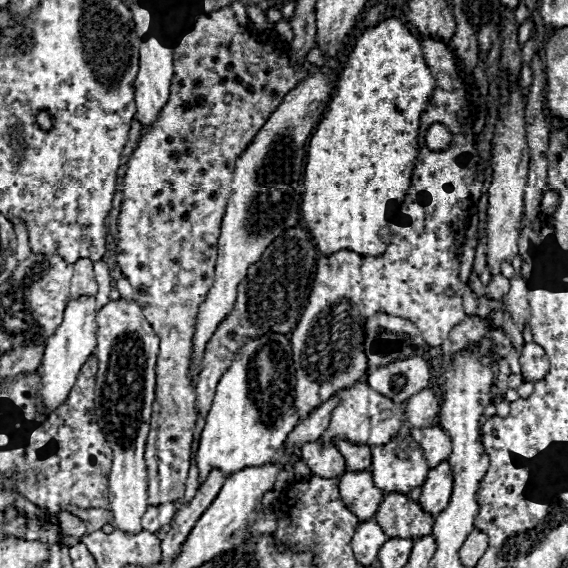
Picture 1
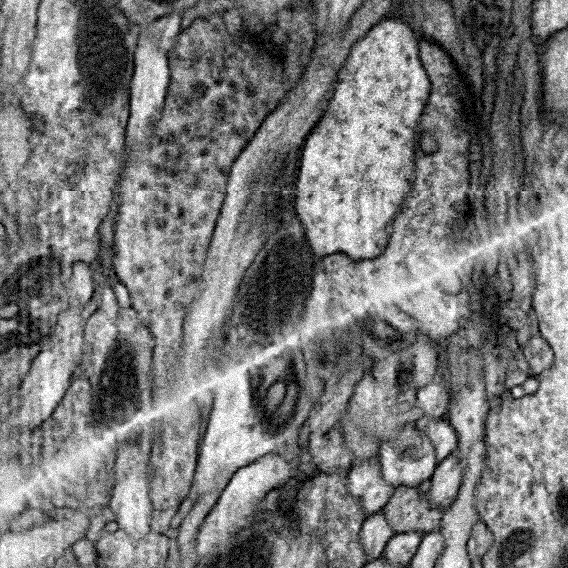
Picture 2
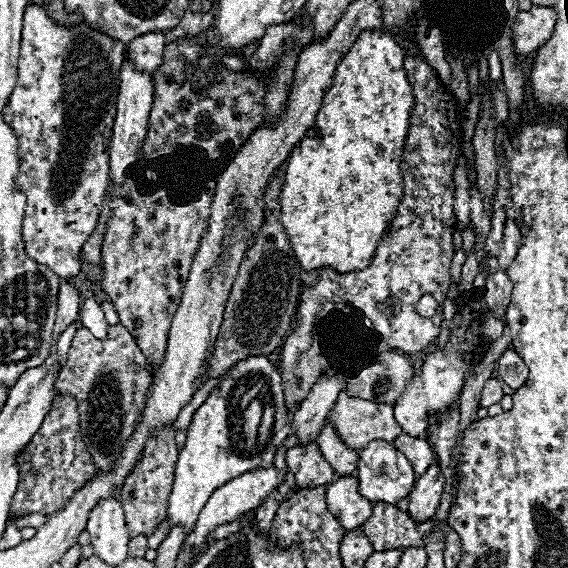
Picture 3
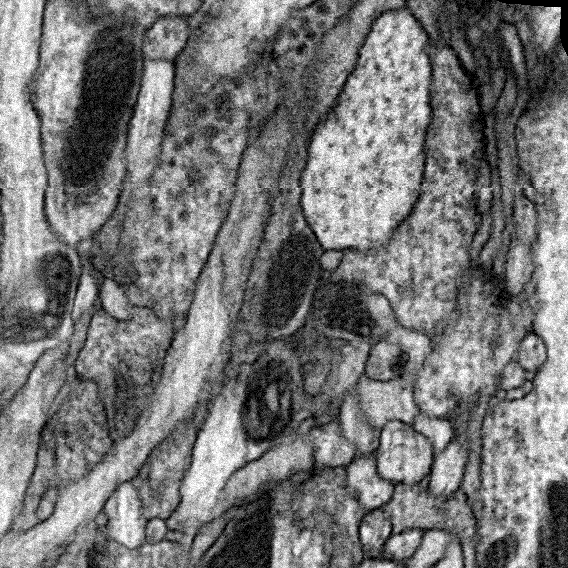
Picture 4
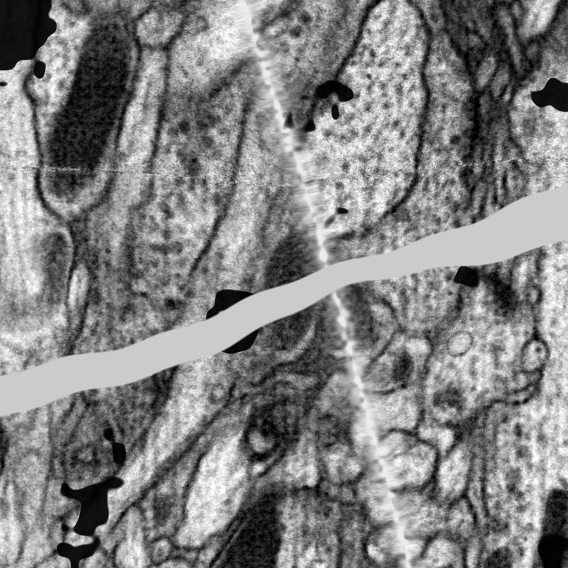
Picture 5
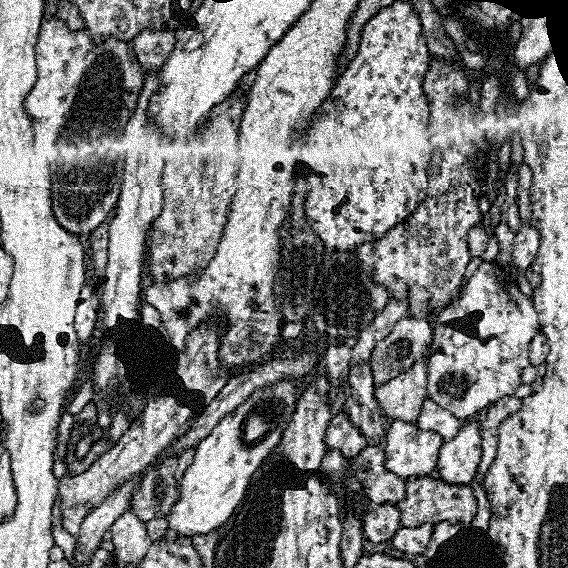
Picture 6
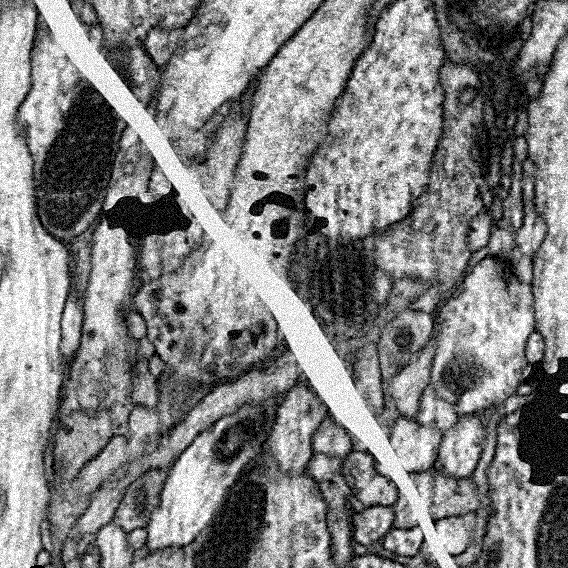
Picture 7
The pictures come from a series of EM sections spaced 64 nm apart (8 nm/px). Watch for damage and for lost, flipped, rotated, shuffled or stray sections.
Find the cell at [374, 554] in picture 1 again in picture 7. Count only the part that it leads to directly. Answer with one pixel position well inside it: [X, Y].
[373, 524]

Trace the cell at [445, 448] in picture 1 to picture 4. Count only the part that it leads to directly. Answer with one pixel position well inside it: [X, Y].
[439, 431]

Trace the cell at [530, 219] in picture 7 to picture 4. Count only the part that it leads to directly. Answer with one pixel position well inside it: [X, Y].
[520, 265]

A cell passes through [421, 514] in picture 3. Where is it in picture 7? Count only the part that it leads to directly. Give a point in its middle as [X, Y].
[461, 448]

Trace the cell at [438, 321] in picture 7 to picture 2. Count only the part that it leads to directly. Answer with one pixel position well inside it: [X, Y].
[377, 407]

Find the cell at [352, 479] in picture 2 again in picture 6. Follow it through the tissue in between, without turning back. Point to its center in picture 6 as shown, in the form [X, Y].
[384, 487]

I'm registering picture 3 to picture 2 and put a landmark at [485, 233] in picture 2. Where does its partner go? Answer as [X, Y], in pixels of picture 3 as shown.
[469, 243]

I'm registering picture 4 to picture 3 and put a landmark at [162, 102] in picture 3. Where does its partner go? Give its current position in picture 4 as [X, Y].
[183, 83]

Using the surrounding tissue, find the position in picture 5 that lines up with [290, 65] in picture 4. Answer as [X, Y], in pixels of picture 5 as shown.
[283, 47]

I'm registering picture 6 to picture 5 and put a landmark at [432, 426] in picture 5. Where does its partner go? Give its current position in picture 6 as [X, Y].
[434, 417]

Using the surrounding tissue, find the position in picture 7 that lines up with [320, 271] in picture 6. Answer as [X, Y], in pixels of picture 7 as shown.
[324, 266]

